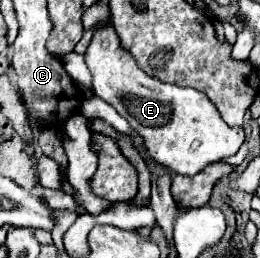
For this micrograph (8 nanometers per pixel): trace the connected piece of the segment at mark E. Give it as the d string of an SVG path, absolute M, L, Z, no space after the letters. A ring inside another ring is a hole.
M100 23L88 51L86 65L92 73L94 93L110 103L136 129L148 147L150 157L180 175L196 175L208 163L236 155L244 143L244 129L230 127L220 117L214 103L200 91L176 87L148 77L124 51L112 23Z

